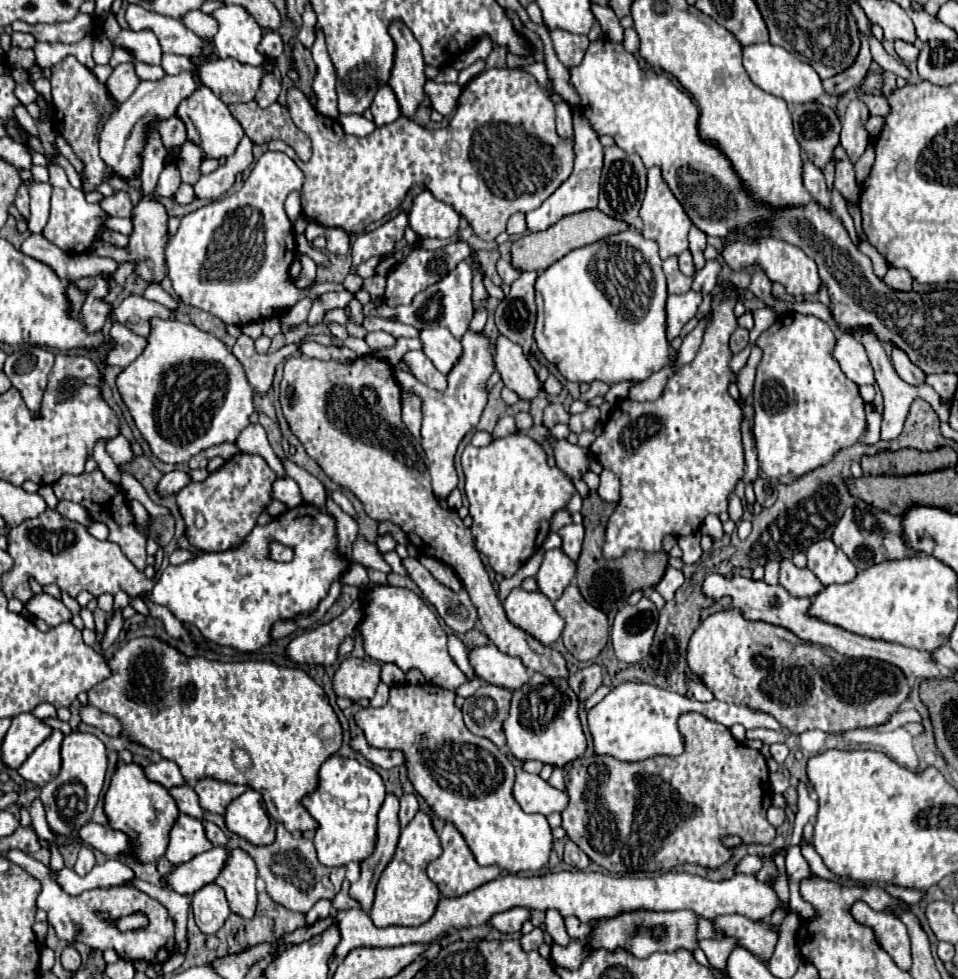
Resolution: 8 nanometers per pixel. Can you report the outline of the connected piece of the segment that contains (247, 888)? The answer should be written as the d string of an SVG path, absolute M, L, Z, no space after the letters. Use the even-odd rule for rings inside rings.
M233 849L231 861L227 861L223 873L217 877L215 883L225 889L231 911L237 913L239 917L251 919L257 907L255 881L257 881L255 861L243 849Z

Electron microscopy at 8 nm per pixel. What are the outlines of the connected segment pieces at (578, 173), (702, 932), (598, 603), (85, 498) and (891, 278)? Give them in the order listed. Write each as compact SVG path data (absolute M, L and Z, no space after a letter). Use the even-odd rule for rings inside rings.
M572 107L573 111L573 130L575 143L575 167L571 177L535 211L529 211L525 215L525 223L529 231L543 231L547 227L551 227L553 223L557 223L561 217L565 215L573 215L573 213L581 213L587 209L595 209L597 207L597 197L599 197L599 177L601 177L601 167L603 167L603 145L599 141L599 135L595 133L595 129L591 127L589 119L583 115L580 107Z
M697 919L697 939L713 939L717 937L715 935L715 929L711 929L711 921L709 919Z
M591 491L591 497L583 499L581 513L583 513L583 525L585 525L587 533L585 533L581 557L577 561L577 577L575 577L575 583L581 591L581 595L585 597L585 601L605 613L617 611L633 591L655 587L667 569L667 553L665 551L659 551L659 553L627 551L621 559L615 559L615 561L603 559L601 545L605 541L605 523L613 511L615 511L615 503L609 503L609 511L607 511L607 503L595 491Z
M97 469L93 473L83 473L83 475L65 475L61 477L55 485L53 485L53 491L57 495L57 499L69 499L69 501L75 501L79 505L83 505L91 517L95 521L103 521L105 525L109 525L109 541L117 543L123 551L123 555L139 569L139 571L145 571L147 563L147 553L145 553L145 535L139 533L135 529L135 523L133 523L133 515L131 515L131 509L127 505L127 499L123 495L123 491L113 485L111 481L107 481L103 477L103 473Z
M889 267L885 279L883 279L891 289L895 291L911 291L911 275L905 271L905 269L895 269L895 267Z

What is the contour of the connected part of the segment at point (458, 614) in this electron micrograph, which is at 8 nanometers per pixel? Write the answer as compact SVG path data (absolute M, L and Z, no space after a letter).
M409 557L403 563L423 597L437 609L447 627L451 627L455 633L467 633L477 625L477 609L469 601L469 593L465 589L453 591L441 585L415 557Z

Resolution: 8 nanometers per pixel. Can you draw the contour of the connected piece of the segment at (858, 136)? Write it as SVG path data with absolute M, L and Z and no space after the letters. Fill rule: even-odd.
M853 99L847 107L841 131L841 147L847 151L851 163L855 163L867 149L869 143L869 133L865 129L867 119L869 119L867 105L861 99Z

